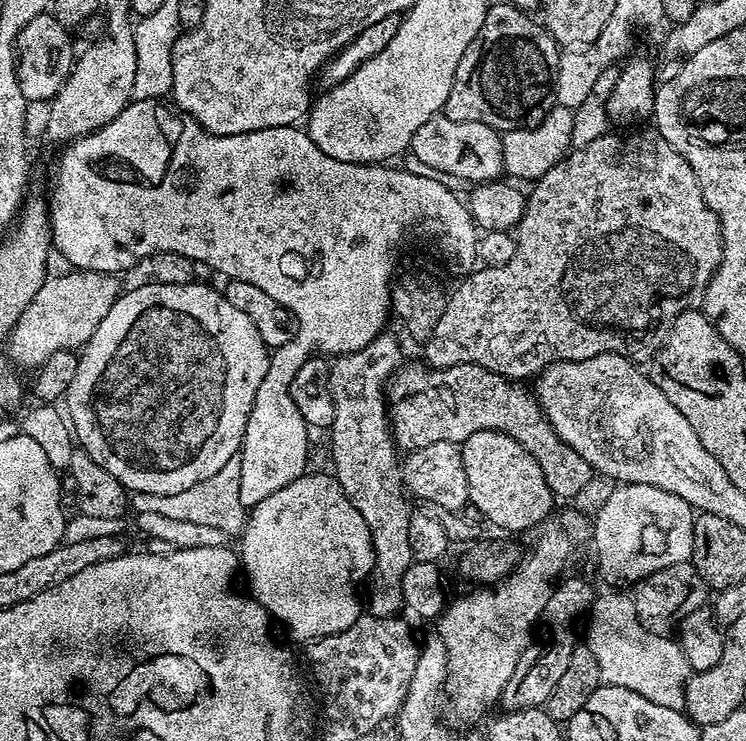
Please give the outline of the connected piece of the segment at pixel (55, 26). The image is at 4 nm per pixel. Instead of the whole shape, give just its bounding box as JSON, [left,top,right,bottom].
[16,12,74,102]

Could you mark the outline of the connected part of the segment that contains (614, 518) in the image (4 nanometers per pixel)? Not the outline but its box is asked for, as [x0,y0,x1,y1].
[590,484,694,584]

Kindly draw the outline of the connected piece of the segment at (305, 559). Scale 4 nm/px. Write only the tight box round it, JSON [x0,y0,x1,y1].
[238,472,374,642]

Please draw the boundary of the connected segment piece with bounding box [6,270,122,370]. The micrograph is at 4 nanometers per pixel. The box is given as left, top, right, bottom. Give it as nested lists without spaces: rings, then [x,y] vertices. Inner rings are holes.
[[[67,270],[61,276],[49,275],[44,284],[34,294],[30,306],[12,327],[12,334],[6,341],[6,355],[13,365],[29,370],[40,367],[50,354],[58,350],[79,349],[98,330],[98,322],[110,314],[110,306],[122,295],[122,288],[115,275],[87,270]]]

